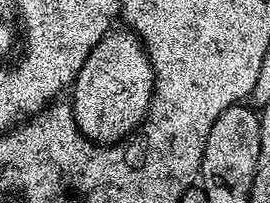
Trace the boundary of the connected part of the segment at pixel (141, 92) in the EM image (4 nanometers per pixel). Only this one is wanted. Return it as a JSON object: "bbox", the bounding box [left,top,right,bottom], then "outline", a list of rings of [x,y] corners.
{"bbox":[71,29,154,145],"outline":[[[127,29],[112,30],[94,46],[71,86],[78,129],[91,142],[113,145],[128,138],[145,120],[154,91],[151,62],[142,40]]]}

